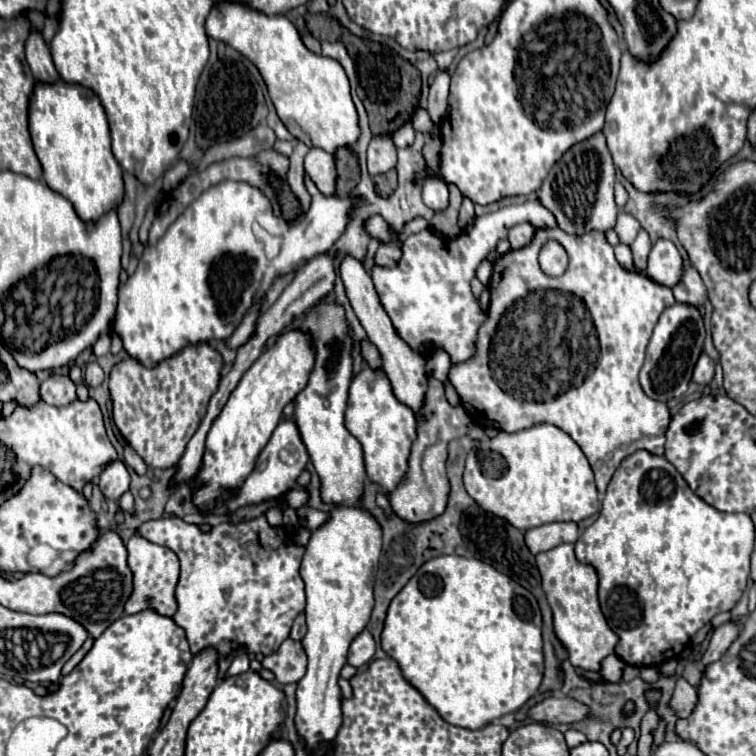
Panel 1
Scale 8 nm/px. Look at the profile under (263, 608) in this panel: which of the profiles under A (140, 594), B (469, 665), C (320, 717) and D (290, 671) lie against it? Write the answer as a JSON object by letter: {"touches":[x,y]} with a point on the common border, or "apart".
{"A":{"touches":[179,566]},"B":"apart","C":{"touches":[302,580]},"D":{"touches":[278,647]}}

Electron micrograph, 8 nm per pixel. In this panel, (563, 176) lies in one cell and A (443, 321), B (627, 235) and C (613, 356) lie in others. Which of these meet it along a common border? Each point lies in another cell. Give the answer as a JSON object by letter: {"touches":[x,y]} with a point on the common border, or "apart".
{"A":{"touches":[548,210]},"B":{"touches":[616,219]},"C":{"touches":[579,234]}}

